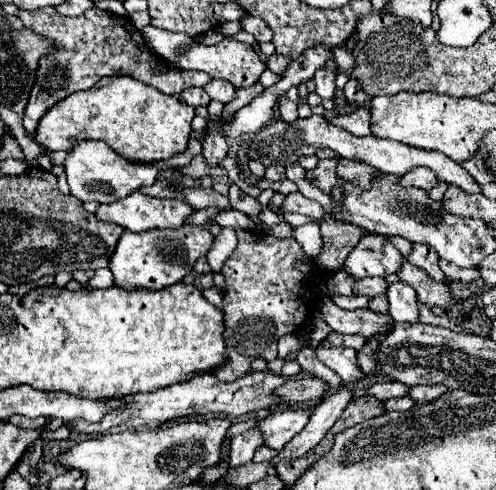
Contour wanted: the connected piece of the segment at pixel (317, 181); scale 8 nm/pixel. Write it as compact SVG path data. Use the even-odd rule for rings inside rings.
M323 159L323 161L319 161L315 169L307 171L307 179L315 187L323 189L325 193L329 193L333 185L341 185L337 175L335 175L335 159Z

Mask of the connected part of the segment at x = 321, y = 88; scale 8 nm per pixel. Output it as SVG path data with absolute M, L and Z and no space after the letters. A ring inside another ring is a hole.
M317 71L315 73L315 93L321 97L321 99L331 99L333 97L333 91L335 91L335 75L333 71Z

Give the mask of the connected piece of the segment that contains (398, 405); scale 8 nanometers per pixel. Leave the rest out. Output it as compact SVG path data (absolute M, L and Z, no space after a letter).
M405 395L405 397L395 397L395 399L391 399L391 401L385 401L385 411L407 411L407 409L411 409L415 405L415 401L409 397L409 395Z

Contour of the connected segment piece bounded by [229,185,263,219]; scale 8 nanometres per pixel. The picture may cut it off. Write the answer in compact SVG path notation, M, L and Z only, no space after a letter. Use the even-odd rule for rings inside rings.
M229 185L229 199L231 199L231 207L233 209L243 211L245 215L249 215L253 219L257 219L259 213L263 211L263 205L257 199L245 195L237 185Z

